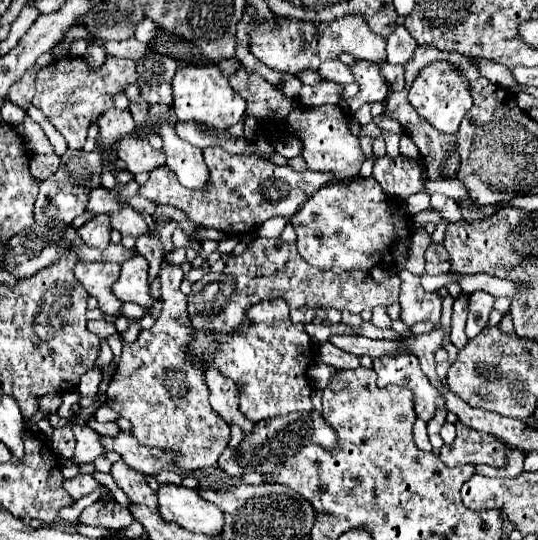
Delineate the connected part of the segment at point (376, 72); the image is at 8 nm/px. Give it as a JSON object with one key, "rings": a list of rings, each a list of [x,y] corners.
{"rings":[[[355,62],[351,66],[351,74],[355,76],[355,82],[359,84],[359,92],[349,100],[339,102],[339,106],[345,112],[355,114],[364,104],[385,102],[389,94],[389,86],[381,76],[379,64],[373,62]]]}

